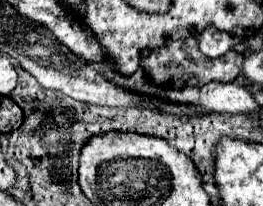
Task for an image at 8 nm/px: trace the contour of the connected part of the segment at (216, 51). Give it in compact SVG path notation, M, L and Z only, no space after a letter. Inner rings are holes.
M207 26L203 32L197 34L199 40L199 50L209 56L209 58L217 58L223 56L225 52L229 52L235 44L239 44L239 38L231 36L229 32L223 30L215 30L215 26Z

